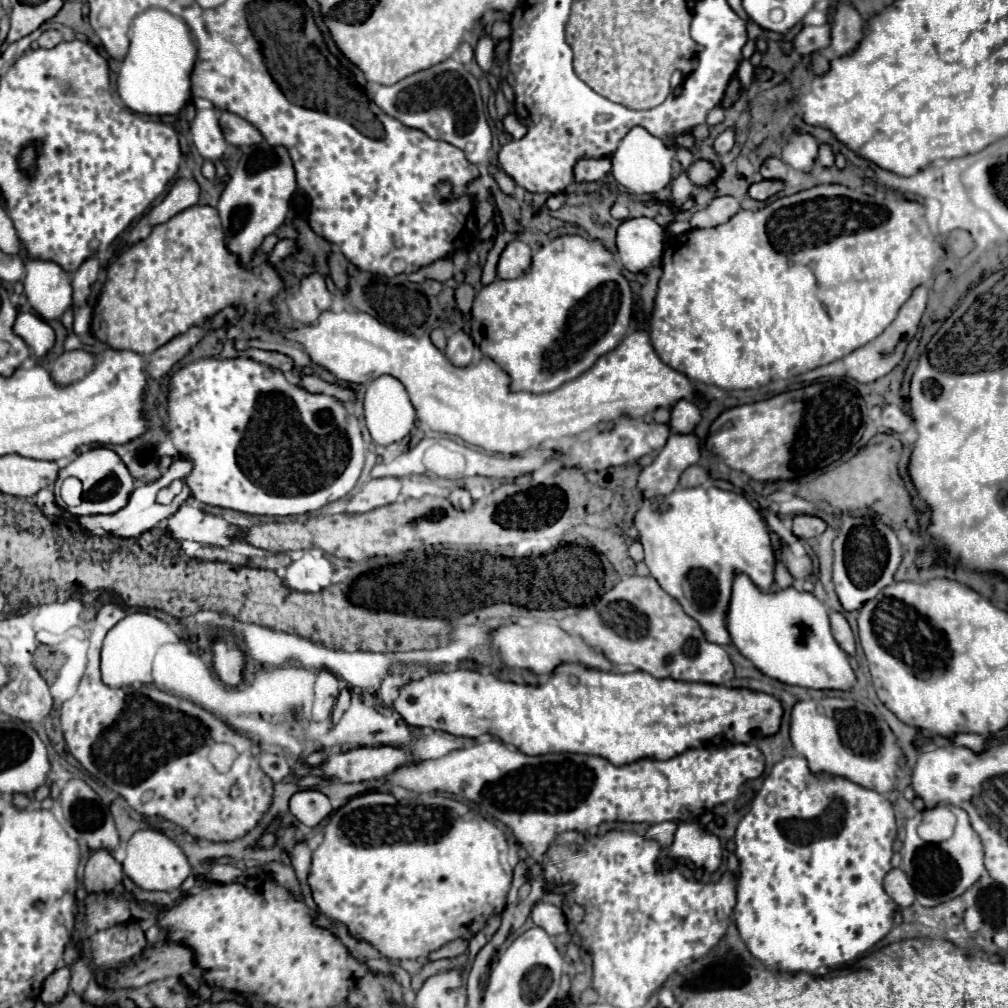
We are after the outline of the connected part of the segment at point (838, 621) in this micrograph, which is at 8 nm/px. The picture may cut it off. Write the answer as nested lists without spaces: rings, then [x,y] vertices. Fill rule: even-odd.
[[[830,612],[830,626],[832,626],[832,634],[834,634],[836,642],[842,646],[842,650],[846,654],[854,654],[854,636],[852,636],[852,630],[850,630],[846,618],[840,612]]]

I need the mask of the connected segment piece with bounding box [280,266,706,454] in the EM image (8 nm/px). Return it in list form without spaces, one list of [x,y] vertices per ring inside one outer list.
[[[652,266],[644,276],[646,282],[640,292],[644,324],[626,336],[616,350],[604,354],[582,376],[546,394],[512,392],[510,376],[488,356],[482,356],[478,362],[464,368],[454,366],[428,336],[414,338],[380,324],[360,310],[324,310],[314,324],[280,330],[280,336],[286,342],[300,344],[312,364],[326,368],[340,382],[368,384],[384,374],[398,378],[418,410],[418,420],[428,424],[434,432],[458,436],[488,452],[518,454],[546,440],[578,436],[594,424],[618,420],[622,414],[644,418],[658,408],[672,408],[678,400],[694,400],[698,394],[706,396],[692,380],[666,366],[650,344],[650,316],[660,276],[660,266]]]

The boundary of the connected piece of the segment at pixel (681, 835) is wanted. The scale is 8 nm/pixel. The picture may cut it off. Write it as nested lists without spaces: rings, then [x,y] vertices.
[[[680,822],[672,846],[658,860],[658,864],[677,858],[690,858],[706,872],[714,872],[722,862],[722,842],[700,822]]]

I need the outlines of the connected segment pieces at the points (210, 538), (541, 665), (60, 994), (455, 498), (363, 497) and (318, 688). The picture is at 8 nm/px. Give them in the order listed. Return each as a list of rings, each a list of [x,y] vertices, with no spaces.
[[[182,504],[180,510],[168,518],[166,530],[176,540],[196,540],[202,544],[226,546],[242,536],[242,528],[224,522],[198,508]]]
[[[538,622],[534,626],[518,626],[518,624],[502,626],[492,632],[492,644],[502,654],[502,660],[508,666],[528,668],[536,674],[550,674],[562,662],[578,662],[596,670],[614,670],[614,664],[602,652],[588,646],[580,636],[568,634],[558,624],[550,622]]]
[[[58,968],[56,972],[52,972],[52,976],[48,976],[48,980],[44,982],[40,1000],[48,1006],[60,1002],[66,994],[68,994],[68,982],[70,982],[70,968]]]
[[[462,488],[452,490],[448,500],[452,502],[452,506],[454,506],[456,510],[468,510],[468,508],[472,508],[472,496],[468,494],[468,490],[462,490]]]
[[[388,476],[388,478],[376,478],[376,480],[370,480],[348,504],[346,512],[350,514],[356,514],[356,512],[368,512],[368,510],[374,510],[378,506],[386,506],[386,504],[392,504],[400,498],[400,492],[402,492],[402,480],[400,478],[394,478],[394,476]]]
[[[320,670],[314,692],[316,692],[316,698],[314,698],[314,708],[312,708],[312,720],[324,722],[330,718],[330,712],[336,704],[336,696],[340,692],[340,680],[332,672]]]

